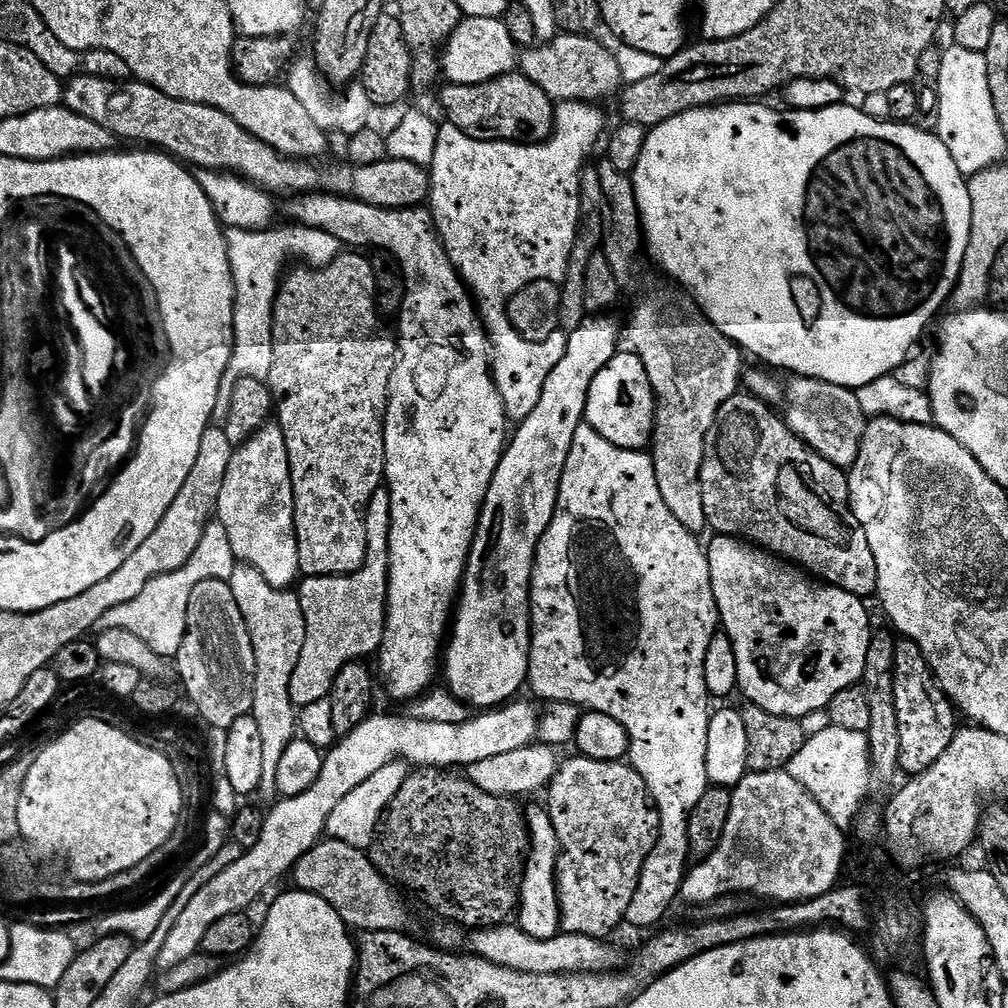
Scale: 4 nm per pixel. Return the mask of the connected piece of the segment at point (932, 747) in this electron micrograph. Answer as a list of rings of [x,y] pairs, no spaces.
[[[903,638],[896,640],[894,650],[894,706],[898,710],[898,738],[900,739],[900,767],[904,774],[925,772],[942,754],[946,754],[946,746],[956,736],[958,723],[956,724],[957,709],[944,691],[940,688],[940,681],[932,672],[931,666],[926,662],[922,650],[912,640]]]

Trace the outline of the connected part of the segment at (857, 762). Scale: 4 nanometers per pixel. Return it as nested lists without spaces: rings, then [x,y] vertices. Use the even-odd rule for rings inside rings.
[[[835,726],[822,730],[822,734],[814,734],[805,739],[802,750],[790,758],[786,770],[790,778],[801,784],[812,795],[814,802],[818,802],[818,806],[830,814],[832,821],[841,830],[851,829],[865,807],[864,799],[874,781],[868,733]]]

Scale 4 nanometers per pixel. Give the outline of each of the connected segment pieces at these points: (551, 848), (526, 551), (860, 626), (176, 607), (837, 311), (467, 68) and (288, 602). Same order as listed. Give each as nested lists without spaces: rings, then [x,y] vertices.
[[[547,807],[528,808],[528,857],[524,863],[524,874],[520,877],[520,898],[518,901],[518,926],[530,938],[545,940],[554,938],[561,931],[560,903],[556,889],[556,863],[560,857],[558,834]]]
[[[596,314],[593,315],[591,318],[584,318],[590,320],[584,320],[581,322],[580,325],[577,326],[576,329],[573,331],[569,331],[568,335],[568,345],[566,346],[566,352],[562,357],[562,360],[558,362],[557,366],[555,366],[553,372],[550,374],[549,377],[546,378],[545,385],[542,386],[542,396],[540,397],[538,403],[534,408],[531,410],[528,417],[525,420],[519,421],[518,427],[520,428],[517,430],[515,429],[514,435],[507,441],[505,450],[504,450],[504,457],[498,462],[498,466],[496,467],[496,473],[494,474],[494,478],[490,482],[490,486],[488,487],[488,493],[486,494],[486,498],[484,499],[484,504],[480,508],[480,520],[476,523],[476,537],[472,540],[472,549],[470,550],[470,554],[468,555],[468,565],[466,566],[466,570],[464,571],[464,583],[460,586],[460,594],[458,597],[458,603],[454,609],[454,619],[450,625],[450,635],[447,637],[446,640],[446,647],[443,649],[442,652],[442,676],[445,676],[448,679],[448,683],[446,683],[446,688],[449,692],[452,692],[454,696],[457,697],[463,704],[468,704],[473,710],[495,710],[511,701],[513,698],[519,697],[516,696],[520,692],[520,687],[523,689],[528,682],[528,663],[530,662],[530,646],[532,645],[532,571],[534,570],[534,566],[536,565],[536,551],[538,550],[538,542],[542,538],[542,534],[546,534],[546,530],[550,526],[550,522],[554,518],[554,510],[556,509],[556,503],[558,502],[558,494],[560,493],[560,483],[562,482],[562,474],[564,473],[564,467],[566,466],[566,462],[570,458],[570,450],[572,449],[572,444],[578,437],[581,435],[580,432],[580,424],[581,428],[582,425],[585,423],[584,418],[584,411],[586,410],[586,402],[588,401],[588,391],[590,390],[590,386],[594,382],[594,378],[598,374],[598,370],[602,370],[602,366],[606,366],[606,362],[610,362],[610,358],[614,358],[617,354],[618,349],[621,347],[622,344],[622,328],[615,324],[612,320],[607,320],[607,315],[604,314]]]
[[[719,534],[707,541],[706,551],[710,562],[710,582],[716,599],[716,609],[720,612],[720,623],[724,633],[732,639],[734,646],[734,658],[738,658],[738,688],[745,692],[751,703],[758,705],[762,710],[779,716],[790,716],[799,718],[827,709],[828,704],[842,690],[859,685],[864,678],[864,667],[866,666],[866,650],[870,646],[874,635],[873,629],[868,629],[868,612],[864,609],[865,601],[859,596],[850,594],[841,588],[825,586],[820,582],[808,584],[809,577],[797,565],[751,543],[745,542],[735,536],[722,536]]]
[[[204,554],[192,556],[186,566],[151,580],[146,590],[142,590],[142,594],[138,594],[138,598],[134,598],[132,602],[114,606],[114,610],[100,619],[99,627],[130,630],[130,634],[138,634],[138,638],[142,638],[142,642],[146,642],[146,646],[150,646],[150,650],[158,655],[175,658],[186,634],[186,610],[190,606],[190,593],[194,586],[198,586],[198,582],[213,579],[214,572],[211,572],[211,568],[212,564]]]
[[[721,102],[706,108],[691,108],[689,112],[678,114],[674,118],[662,122],[656,128],[648,129],[648,137],[642,146],[642,154],[638,154],[638,162],[630,175],[632,185],[636,191],[636,201],[640,207],[642,236],[646,241],[647,255],[648,252],[652,255],[653,262],[669,276],[665,276],[669,281],[675,282],[696,301],[696,305],[703,310],[704,317],[709,322],[714,326],[718,326],[718,330],[722,330],[722,334],[726,334],[726,338],[734,341],[747,355],[749,352],[750,355],[757,356],[758,359],[765,360],[766,363],[773,364],[776,368],[785,368],[788,374],[809,376],[815,380],[830,382],[834,386],[855,390],[866,386],[867,383],[874,382],[875,379],[893,375],[897,368],[901,368],[904,365],[904,361],[913,355],[912,347],[919,342],[920,335],[928,328],[928,323],[932,319],[935,321],[941,315],[940,307],[944,303],[946,305],[949,303],[951,294],[956,288],[956,283],[960,277],[962,258],[966,258],[966,246],[970,242],[972,214],[967,199],[960,198],[960,201],[956,204],[956,233],[953,236],[946,237],[944,240],[944,223],[948,220],[947,214],[944,213],[944,200],[936,193],[935,186],[916,169],[916,164],[912,161],[928,160],[932,156],[932,152],[928,148],[939,149],[941,147],[940,137],[936,135],[935,131],[928,130],[928,132],[923,132],[922,129],[915,128],[917,125],[912,122],[889,122],[887,119],[876,120],[874,117],[868,117],[859,107],[847,108],[846,105],[847,103],[841,102],[834,105],[833,108],[819,108],[813,112],[802,112],[799,110],[775,112],[774,109],[767,108],[764,102]]]
[[[473,16],[461,19],[454,34],[442,48],[443,79],[449,84],[481,84],[505,76],[507,72],[517,71],[518,51],[516,52],[516,44],[512,41],[512,32],[503,24],[504,22],[500,18],[474,18]]]
[[[237,563],[232,576],[227,577],[230,590],[234,590],[234,599],[238,602],[238,610],[242,610],[242,618],[246,618],[246,626],[250,630],[250,642],[254,646],[255,656],[255,690],[254,702],[250,715],[256,720],[259,734],[262,737],[262,780],[259,795],[277,795],[278,762],[282,762],[282,754],[286,754],[286,746],[298,736],[298,709],[290,698],[290,678],[302,654],[302,646],[306,642],[306,618],[300,605],[300,597],[288,588],[275,588],[255,569],[245,563]]]

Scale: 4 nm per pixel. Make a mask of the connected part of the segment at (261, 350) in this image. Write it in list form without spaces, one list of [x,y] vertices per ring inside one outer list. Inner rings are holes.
[[[293,223],[292,228],[276,227],[269,226],[263,230],[228,228],[226,232],[232,281],[236,287],[236,309],[232,331],[232,357],[226,374],[215,389],[218,402],[211,405],[213,425],[223,426],[226,422],[231,395],[240,379],[267,381],[272,365],[272,307],[276,301],[276,291],[280,289],[280,281],[286,272],[284,260],[293,256],[296,262],[324,268],[342,252],[340,240],[324,228],[305,228],[298,223]]]

